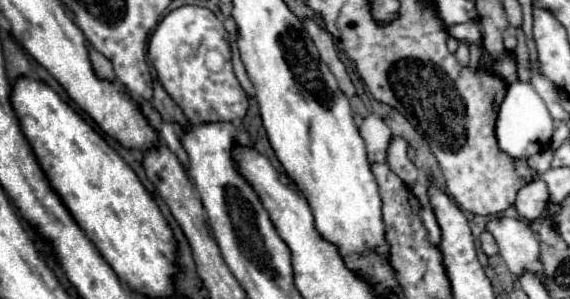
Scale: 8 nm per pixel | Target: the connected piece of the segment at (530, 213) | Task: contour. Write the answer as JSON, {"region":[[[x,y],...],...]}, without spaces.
{"region":[[[535,180],[535,182],[529,182],[527,186],[523,186],[519,190],[517,200],[515,200],[515,208],[517,208],[519,216],[533,222],[533,220],[539,218],[539,214],[545,208],[547,200],[549,200],[549,192],[547,192],[545,182]]]}

